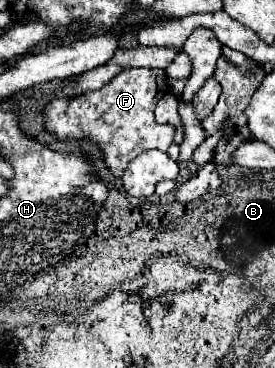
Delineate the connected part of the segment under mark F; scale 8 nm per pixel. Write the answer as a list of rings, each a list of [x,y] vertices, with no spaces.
[[[125,69],[109,85],[73,99],[57,99],[43,109],[43,125],[57,141],[91,141],[115,177],[121,177],[127,163],[149,149],[165,151],[173,143],[175,129],[159,125],[153,109],[167,93],[163,69]]]

